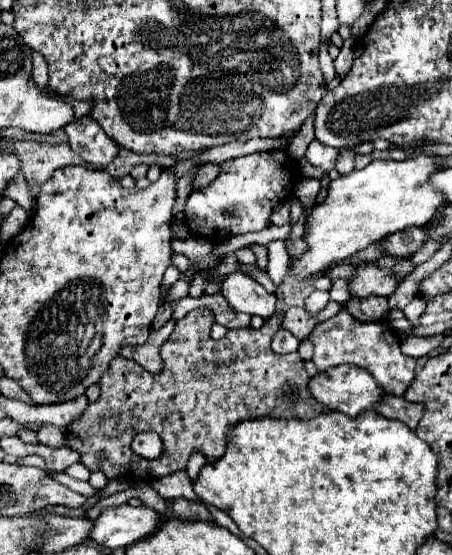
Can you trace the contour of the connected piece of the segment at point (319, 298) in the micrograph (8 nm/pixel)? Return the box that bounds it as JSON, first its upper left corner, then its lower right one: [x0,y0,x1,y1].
[304,291,328,315]

